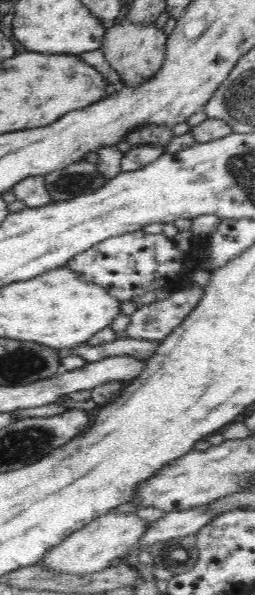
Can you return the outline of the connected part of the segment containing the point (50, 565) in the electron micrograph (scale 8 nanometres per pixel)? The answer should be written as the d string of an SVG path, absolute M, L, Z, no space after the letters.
M109 511L64 538L63 542L51 550L47 550L39 563L43 563L47 569L69 574L91 574L106 569L124 555L131 553L131 548L137 545L149 526L149 521L140 519L135 513Z

